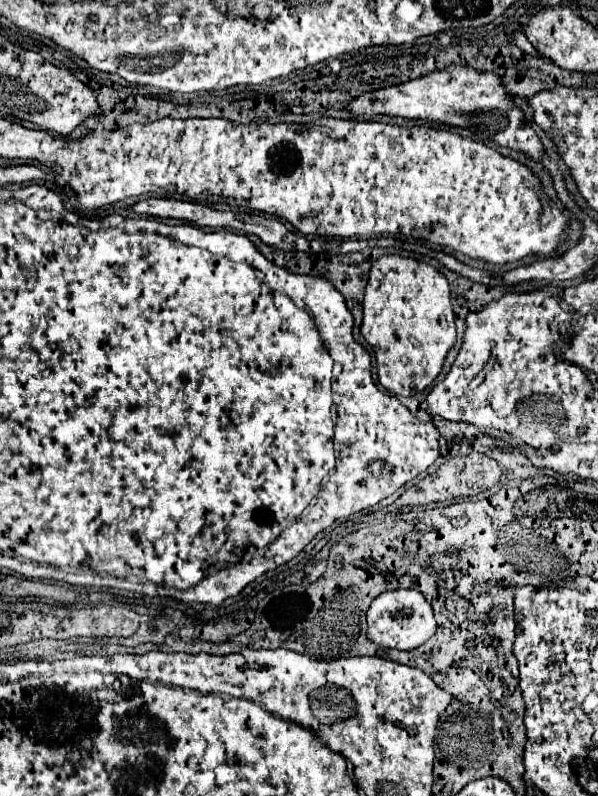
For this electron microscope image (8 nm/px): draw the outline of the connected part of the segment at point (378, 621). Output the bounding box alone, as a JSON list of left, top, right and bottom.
[368,590,436,650]

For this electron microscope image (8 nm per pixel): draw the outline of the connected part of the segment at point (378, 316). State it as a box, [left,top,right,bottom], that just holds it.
[360,256,456,396]

